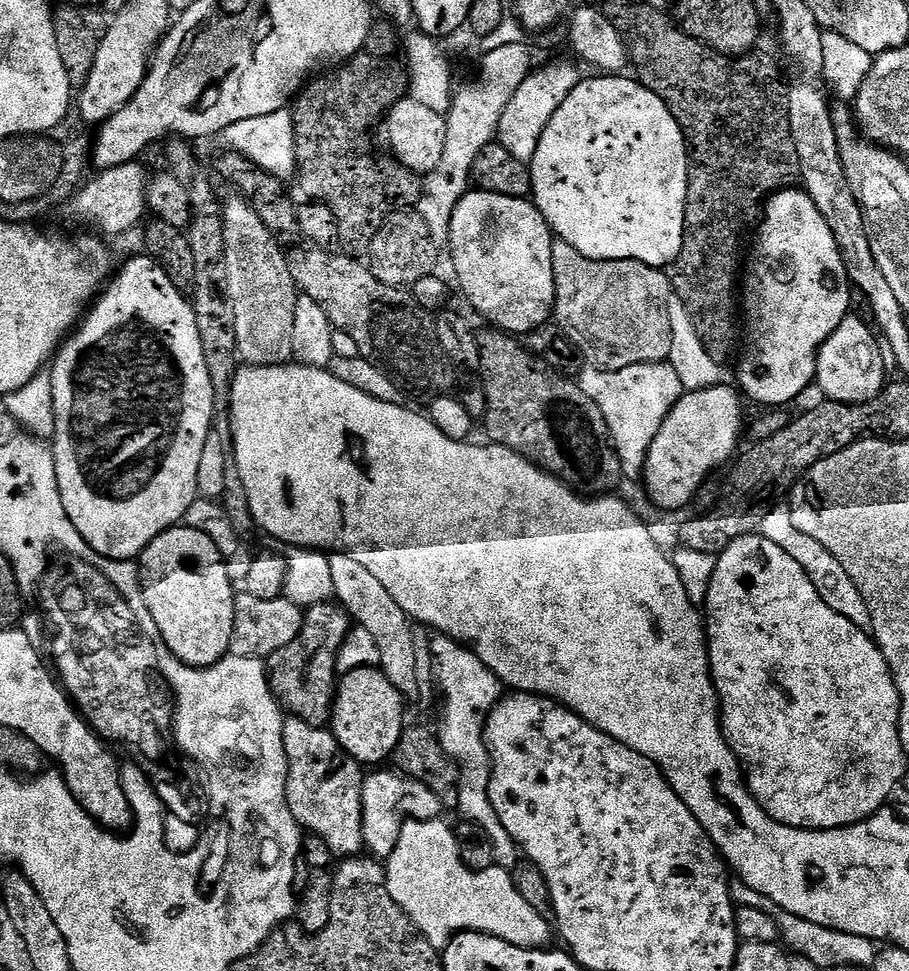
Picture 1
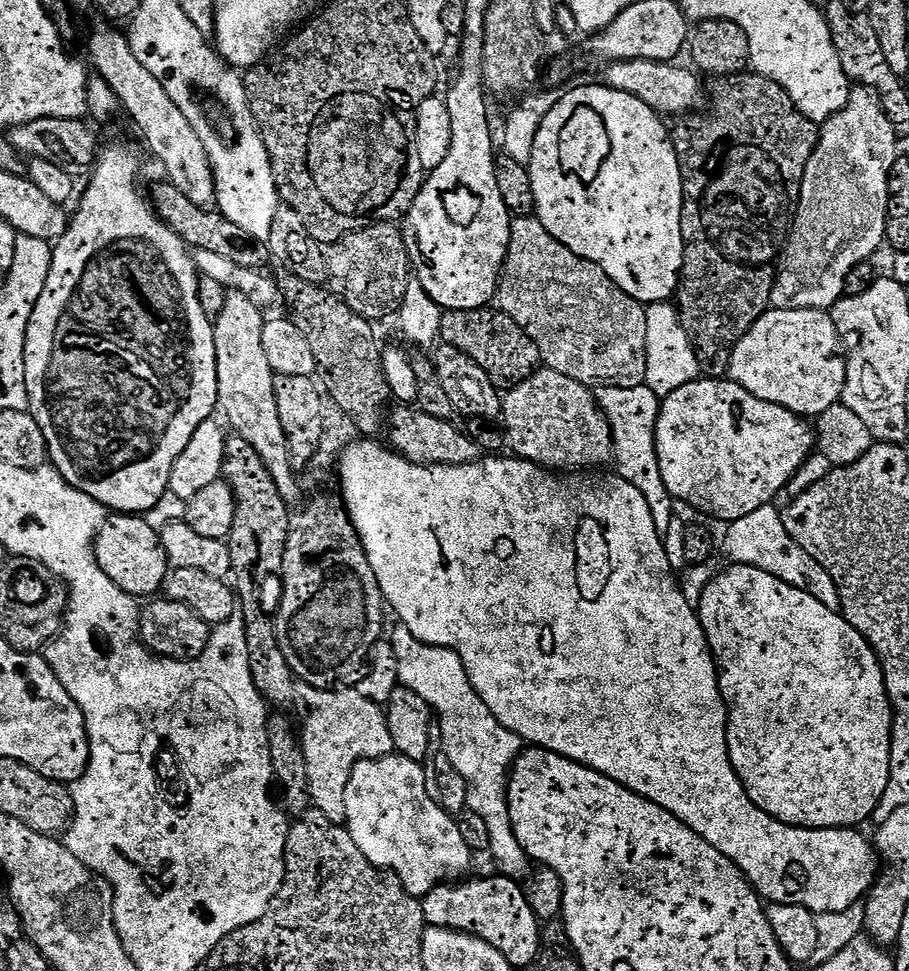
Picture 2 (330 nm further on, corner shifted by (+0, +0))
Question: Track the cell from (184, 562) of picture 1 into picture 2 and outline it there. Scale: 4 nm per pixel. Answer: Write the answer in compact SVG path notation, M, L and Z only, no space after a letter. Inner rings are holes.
M112 514L96 536L95 552L98 566L106 572L106 578L114 582L126 594L137 598L152 598L163 589L168 579L170 565L168 555L160 541L159 531L147 524L140 514Z

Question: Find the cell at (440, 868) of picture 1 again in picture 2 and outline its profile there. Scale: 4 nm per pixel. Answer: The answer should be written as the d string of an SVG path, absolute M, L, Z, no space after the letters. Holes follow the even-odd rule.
M399 754L377 760L360 760L346 786L346 827L358 850L366 854L375 868L387 870L410 895L417 898L423 898L438 884L459 881L474 859L472 848L466 846L466 838L462 838L462 830L458 830L453 813L445 810L430 791L430 776L427 771L424 773L424 767L421 761Z

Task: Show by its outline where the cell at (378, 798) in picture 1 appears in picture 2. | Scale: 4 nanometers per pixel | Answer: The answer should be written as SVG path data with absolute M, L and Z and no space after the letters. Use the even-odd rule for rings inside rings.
M345 686L343 688L338 688L335 690L329 690L327 688L309 688L305 687L302 692L302 700L304 696L304 730L302 726L302 731L299 733L300 746L304 750L304 757L306 758L306 774L310 778L310 794L312 795L312 804L316 809L322 814L326 814L326 818L330 822L335 824L343 825L346 821L346 786L348 785L348 779L350 774L354 770L354 766L360 760L377 760L383 756L390 756L396 752L396 747L394 746L394 738L390 738L390 726L388 725L388 717L386 715L385 709L379 704L370 702L370 698L363 696L359 690L352 686Z

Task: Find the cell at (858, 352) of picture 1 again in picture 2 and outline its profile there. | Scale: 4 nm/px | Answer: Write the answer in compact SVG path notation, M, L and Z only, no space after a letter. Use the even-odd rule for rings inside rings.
M772 308L754 322L754 326L732 347L727 375L738 386L750 390L762 402L774 402L795 416L817 418L835 404L841 403L844 387L848 385L850 369L840 353L840 333L834 326L831 311L822 308L778 310Z

